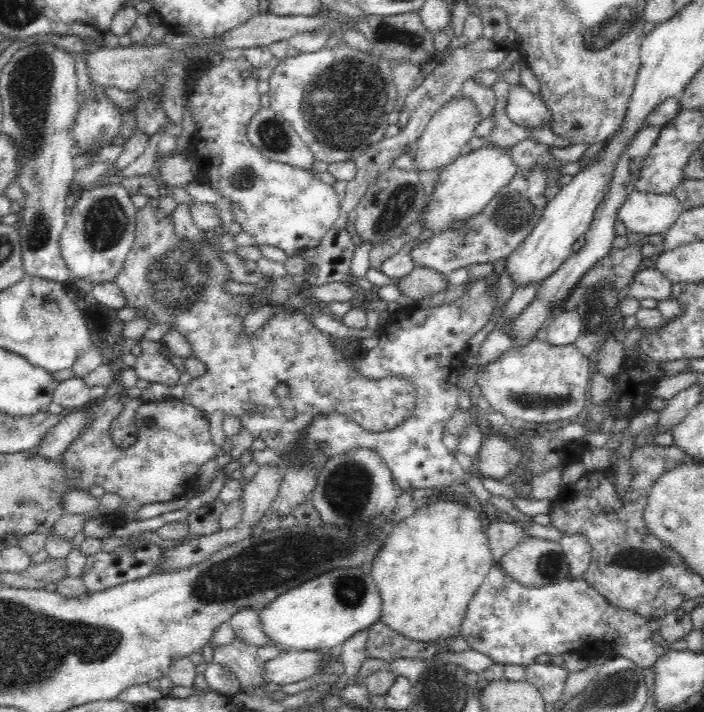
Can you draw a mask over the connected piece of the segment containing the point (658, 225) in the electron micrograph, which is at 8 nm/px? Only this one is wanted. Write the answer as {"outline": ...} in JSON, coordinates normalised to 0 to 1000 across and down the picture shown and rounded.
{"outline":[[[901,267],[891,272],[875,305],[891,324],[925,331],[946,327],[969,298],[970,291],[956,274]]]}

